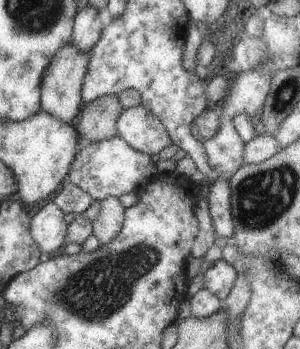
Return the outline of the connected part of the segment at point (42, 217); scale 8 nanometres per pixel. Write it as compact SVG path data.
M52 202L45 204L29 220L29 234L41 254L56 254L63 247L67 224L64 213Z

